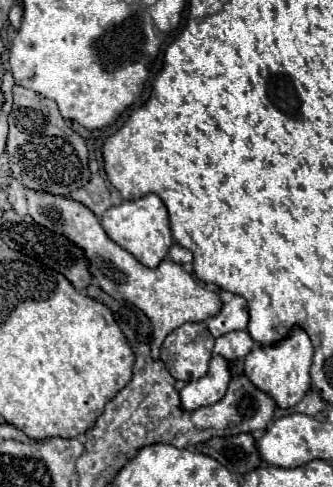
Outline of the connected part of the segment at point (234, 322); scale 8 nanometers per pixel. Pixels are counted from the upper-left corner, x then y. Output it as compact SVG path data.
M233 296L233 300L223 304L215 316L205 320L205 326L213 338L219 338L233 330L245 330L247 322L249 322L247 302L241 296Z

